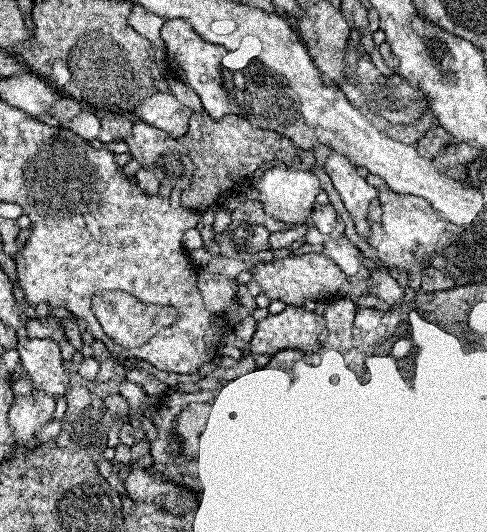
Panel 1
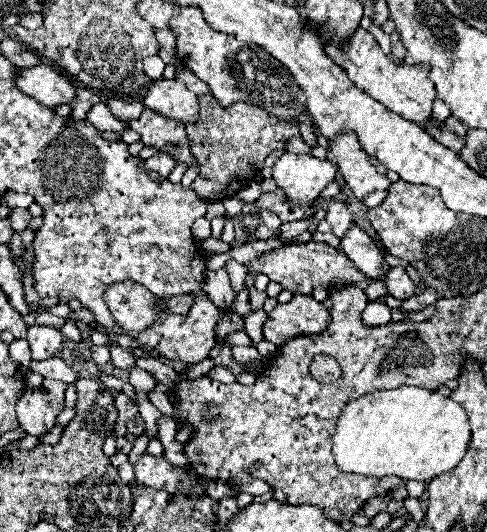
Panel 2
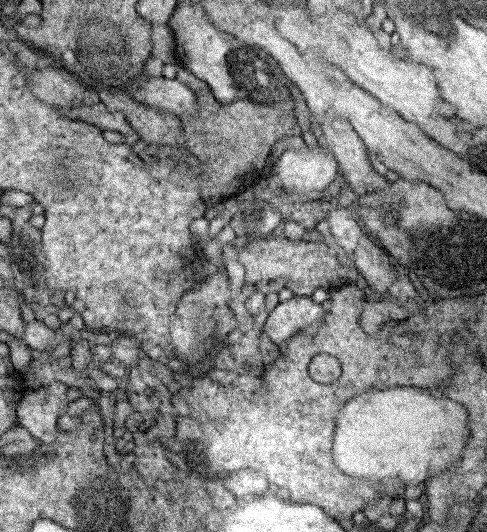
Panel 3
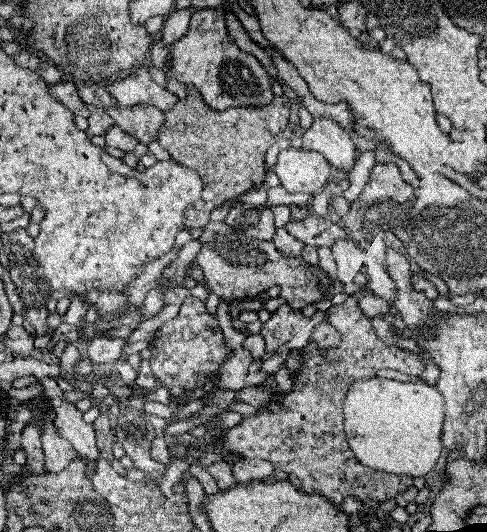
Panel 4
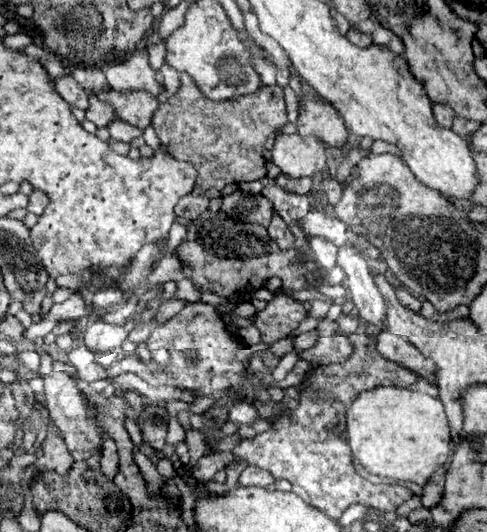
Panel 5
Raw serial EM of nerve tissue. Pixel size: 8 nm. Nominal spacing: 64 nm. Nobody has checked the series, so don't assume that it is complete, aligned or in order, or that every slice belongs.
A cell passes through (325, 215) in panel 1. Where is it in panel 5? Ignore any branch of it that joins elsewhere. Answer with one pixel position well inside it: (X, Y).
(361, 286)

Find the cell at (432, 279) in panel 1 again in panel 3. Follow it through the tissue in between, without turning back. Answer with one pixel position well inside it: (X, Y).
(399, 313)

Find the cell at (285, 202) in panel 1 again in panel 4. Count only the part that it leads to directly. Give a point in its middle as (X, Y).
(300, 171)

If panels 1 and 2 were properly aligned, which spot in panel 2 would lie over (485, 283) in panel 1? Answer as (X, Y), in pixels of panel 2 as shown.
(475, 294)

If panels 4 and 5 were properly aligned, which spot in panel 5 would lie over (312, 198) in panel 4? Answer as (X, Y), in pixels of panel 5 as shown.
(308, 189)

